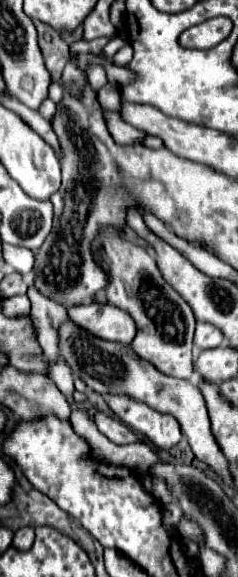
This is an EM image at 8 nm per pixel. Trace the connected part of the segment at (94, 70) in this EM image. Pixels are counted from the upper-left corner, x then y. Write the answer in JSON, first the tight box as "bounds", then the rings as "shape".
{"bounds":[86,63,108,93],"shape":[[[96,63],[96,65],[88,65],[88,67],[86,67],[86,73],[88,73],[88,81],[90,81],[90,85],[92,85],[92,89],[94,89],[96,93],[108,83],[104,67],[98,65],[98,63]]]}

